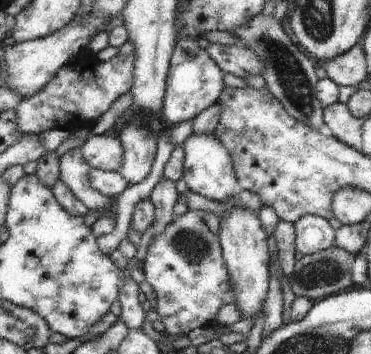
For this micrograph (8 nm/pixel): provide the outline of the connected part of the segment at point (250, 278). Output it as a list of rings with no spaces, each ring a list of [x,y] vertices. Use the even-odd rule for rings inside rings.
[[[234,207],[221,218],[219,230],[221,247],[223,248],[226,264],[233,278],[235,297],[243,312],[244,318],[256,318],[256,314],[263,310],[270,290],[271,255],[268,250],[267,230],[261,223],[259,213],[243,207]]]

